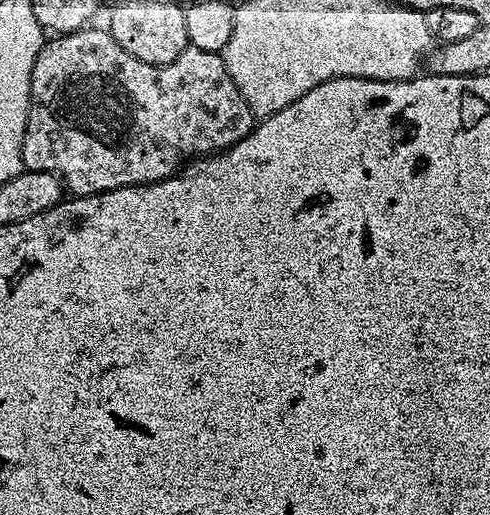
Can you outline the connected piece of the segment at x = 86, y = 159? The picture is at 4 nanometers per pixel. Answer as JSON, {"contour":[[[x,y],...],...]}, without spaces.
{"contour":[[[92,29],[75,30],[72,34],[61,34],[45,41],[44,47],[38,52],[38,60],[34,60],[34,72],[30,80],[28,119],[22,140],[24,170],[55,174],[64,183],[65,191],[72,196],[101,194],[110,192],[114,188],[149,186],[171,178],[185,164],[201,156],[211,156],[219,151],[229,150],[231,146],[238,144],[238,140],[242,140],[251,132],[254,119],[250,108],[246,100],[242,100],[242,92],[238,92],[238,84],[234,84],[230,72],[226,72],[226,64],[219,53],[206,52],[202,48],[188,45],[182,52],[182,56],[178,56],[178,60],[155,66],[138,60],[138,56],[130,56],[130,52],[126,52],[126,48],[122,48],[122,44],[118,44],[118,40],[114,40],[114,36],[108,33],[107,29]]]}

